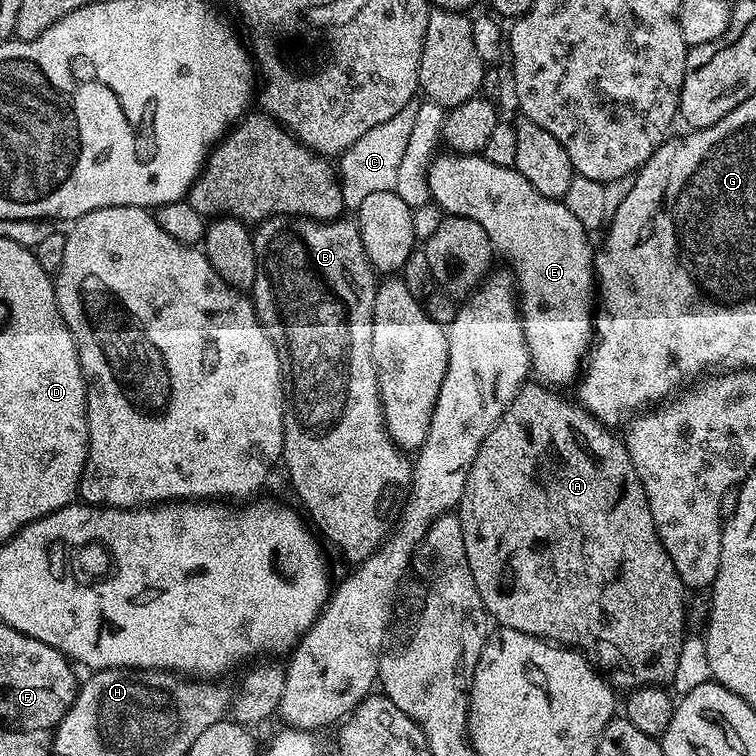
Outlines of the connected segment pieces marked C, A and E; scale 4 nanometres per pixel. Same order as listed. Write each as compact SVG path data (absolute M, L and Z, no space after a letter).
M415 103L407 104L402 110L398 110L398 114L394 114L394 118L382 122L382 126L366 130L366 134L362 134L362 138L358 138L358 142L354 142L354 146L350 146L339 157L338 175L345 209L358 210L370 194L393 191L398 165L401 164L402 154L409 143L410 130L413 129L416 107Z
M533 382L525 383L524 387L520 389L520 392L514 398L514 402L511 406L504 411L504 417L494 426L494 430L490 430L486 442L482 442L482 446L478 450L478 458L474 460L474 466L470 468L470 474L466 478L465 490L458 505L463 541L466 544L466 562L470 562L470 574L474 574L474 586L478 586L478 594L486 606L489 617L491 617L495 623L497 620L497 625L499 625L500 628L518 630L522 634L530 634L531 636L536 636L540 640L549 641L557 646L571 648L584 653L585 656L594 661L595 667L607 677L613 689L621 690L620 688L624 688L623 690L631 690L633 688L671 685L672 679L674 678L674 670L678 670L678 654L682 654L682 646L684 645L686 635L686 629L684 629L684 595L686 595L686 589L682 578L678 574L678 570L674 570L674 562L670 558L670 554L666 554L666 546L662 546L660 536L656 532L654 518L650 514L650 502L646 498L642 482L634 470L634 462L630 462L628 445L621 437L619 440L619 438L612 433L615 431L613 431L611 427L608 427L600 420L596 420L586 409L581 408L575 399L567 400L566 397L559 396L559 394L556 393L559 391L553 390L543 383L532 383Z
M447 154L448 156L437 155L429 166L429 194L431 199L440 207L441 212L449 216L469 216L474 218L474 222L478 222L478 226L482 226L482 230L486 230L486 234L490 238L493 249L497 253L500 252L509 260L511 271L514 273L516 282L516 290L518 293L518 307L520 309L520 317L522 318L522 326L526 334L526 342L528 343L528 353L532 356L531 371L536 372L541 381L547 382L552 386L560 386L556 384L568 384L577 379L582 372L582 361L587 357L588 349L592 347L594 339L594 311L592 312L592 296L597 295L598 281L596 278L596 265L594 263L594 244L588 241L590 232L578 222L574 214L570 212L563 200L551 200L542 194L538 194L538 190L534 190L534 186L530 186L530 182L526 182L526 178L522 173L516 171L515 168L507 168L506 166L496 166L494 162L490 162L483 154L475 155L459 155Z

